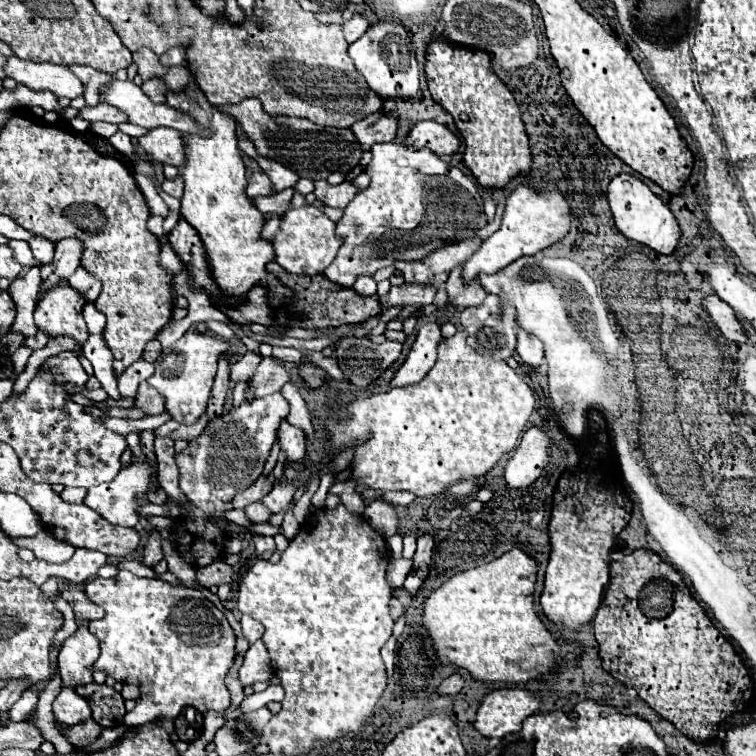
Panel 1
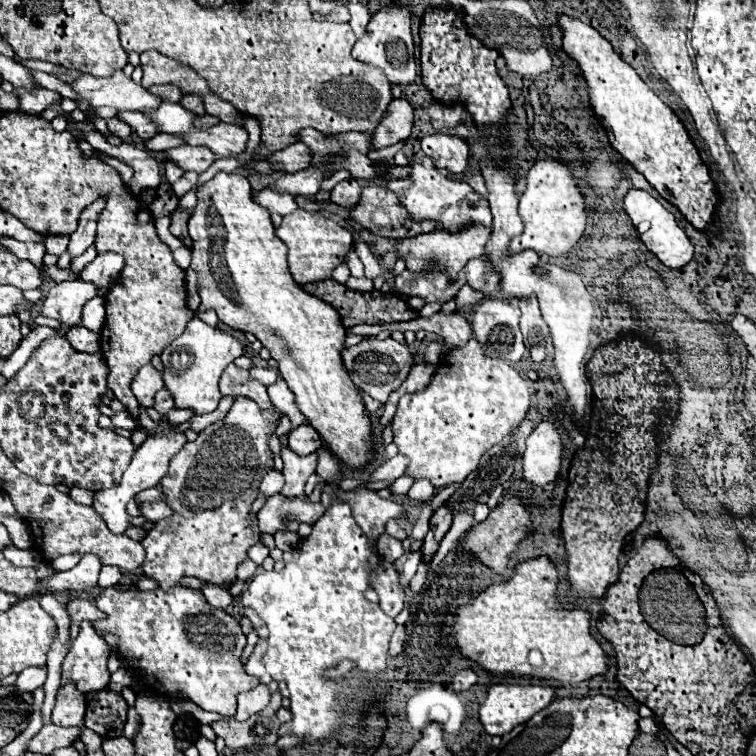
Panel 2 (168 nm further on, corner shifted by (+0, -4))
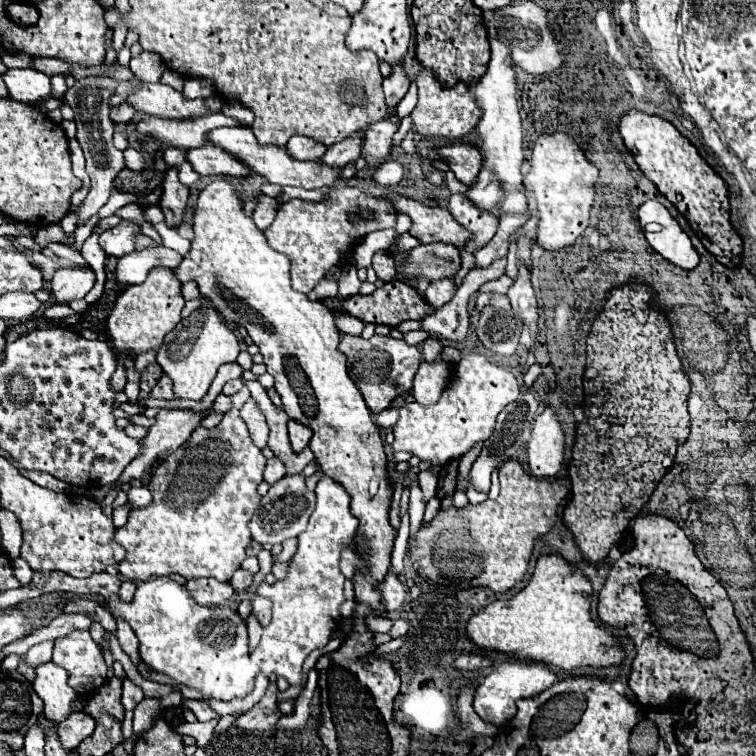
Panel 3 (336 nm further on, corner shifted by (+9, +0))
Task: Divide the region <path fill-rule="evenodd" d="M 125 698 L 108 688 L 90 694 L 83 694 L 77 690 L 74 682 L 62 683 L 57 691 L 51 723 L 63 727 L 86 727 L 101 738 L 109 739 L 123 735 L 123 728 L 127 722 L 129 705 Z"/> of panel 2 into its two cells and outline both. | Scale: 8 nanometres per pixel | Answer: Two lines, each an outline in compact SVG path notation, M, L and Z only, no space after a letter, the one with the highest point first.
M74 682L62 683L57 691L51 723L63 727L84 727L86 695L77 690Z
M108 688L87 694L84 727L104 739L123 735L129 708L125 701L120 693Z

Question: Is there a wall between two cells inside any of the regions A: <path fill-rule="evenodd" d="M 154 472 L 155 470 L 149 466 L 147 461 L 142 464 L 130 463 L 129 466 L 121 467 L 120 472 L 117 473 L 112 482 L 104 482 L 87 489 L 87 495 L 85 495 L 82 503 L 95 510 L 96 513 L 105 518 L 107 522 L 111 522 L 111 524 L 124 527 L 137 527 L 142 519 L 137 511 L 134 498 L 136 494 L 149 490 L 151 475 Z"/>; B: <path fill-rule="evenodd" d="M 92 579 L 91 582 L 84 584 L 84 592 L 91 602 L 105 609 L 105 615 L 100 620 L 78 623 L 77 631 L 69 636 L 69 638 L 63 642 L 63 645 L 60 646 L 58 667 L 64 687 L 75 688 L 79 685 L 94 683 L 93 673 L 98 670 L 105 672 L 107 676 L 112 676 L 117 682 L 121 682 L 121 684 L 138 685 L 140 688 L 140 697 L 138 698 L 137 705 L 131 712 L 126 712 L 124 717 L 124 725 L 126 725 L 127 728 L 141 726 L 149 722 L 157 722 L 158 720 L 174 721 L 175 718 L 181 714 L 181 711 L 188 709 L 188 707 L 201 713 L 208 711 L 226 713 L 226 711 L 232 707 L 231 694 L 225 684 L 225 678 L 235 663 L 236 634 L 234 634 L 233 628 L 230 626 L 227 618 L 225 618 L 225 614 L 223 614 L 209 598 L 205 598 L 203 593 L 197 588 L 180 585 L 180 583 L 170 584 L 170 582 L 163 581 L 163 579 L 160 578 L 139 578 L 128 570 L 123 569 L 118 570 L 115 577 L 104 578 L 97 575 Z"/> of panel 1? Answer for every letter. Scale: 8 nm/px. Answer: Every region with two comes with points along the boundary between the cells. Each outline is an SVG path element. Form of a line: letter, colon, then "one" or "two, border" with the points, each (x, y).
A: one
B: two, border (88, 622), (87, 628), (95, 636), (99, 647), (98, 656), (90, 666), (93, 672)

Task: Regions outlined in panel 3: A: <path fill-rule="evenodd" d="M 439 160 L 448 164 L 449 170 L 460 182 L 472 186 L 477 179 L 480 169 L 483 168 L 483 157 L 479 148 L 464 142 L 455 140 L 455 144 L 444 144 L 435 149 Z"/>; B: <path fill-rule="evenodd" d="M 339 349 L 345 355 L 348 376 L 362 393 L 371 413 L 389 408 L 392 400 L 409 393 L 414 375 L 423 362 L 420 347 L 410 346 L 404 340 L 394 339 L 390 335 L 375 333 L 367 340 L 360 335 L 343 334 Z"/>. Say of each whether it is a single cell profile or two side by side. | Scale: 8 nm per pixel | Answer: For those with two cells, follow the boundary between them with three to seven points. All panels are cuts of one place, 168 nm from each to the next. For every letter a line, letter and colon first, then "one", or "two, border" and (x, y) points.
A: one
B: one

